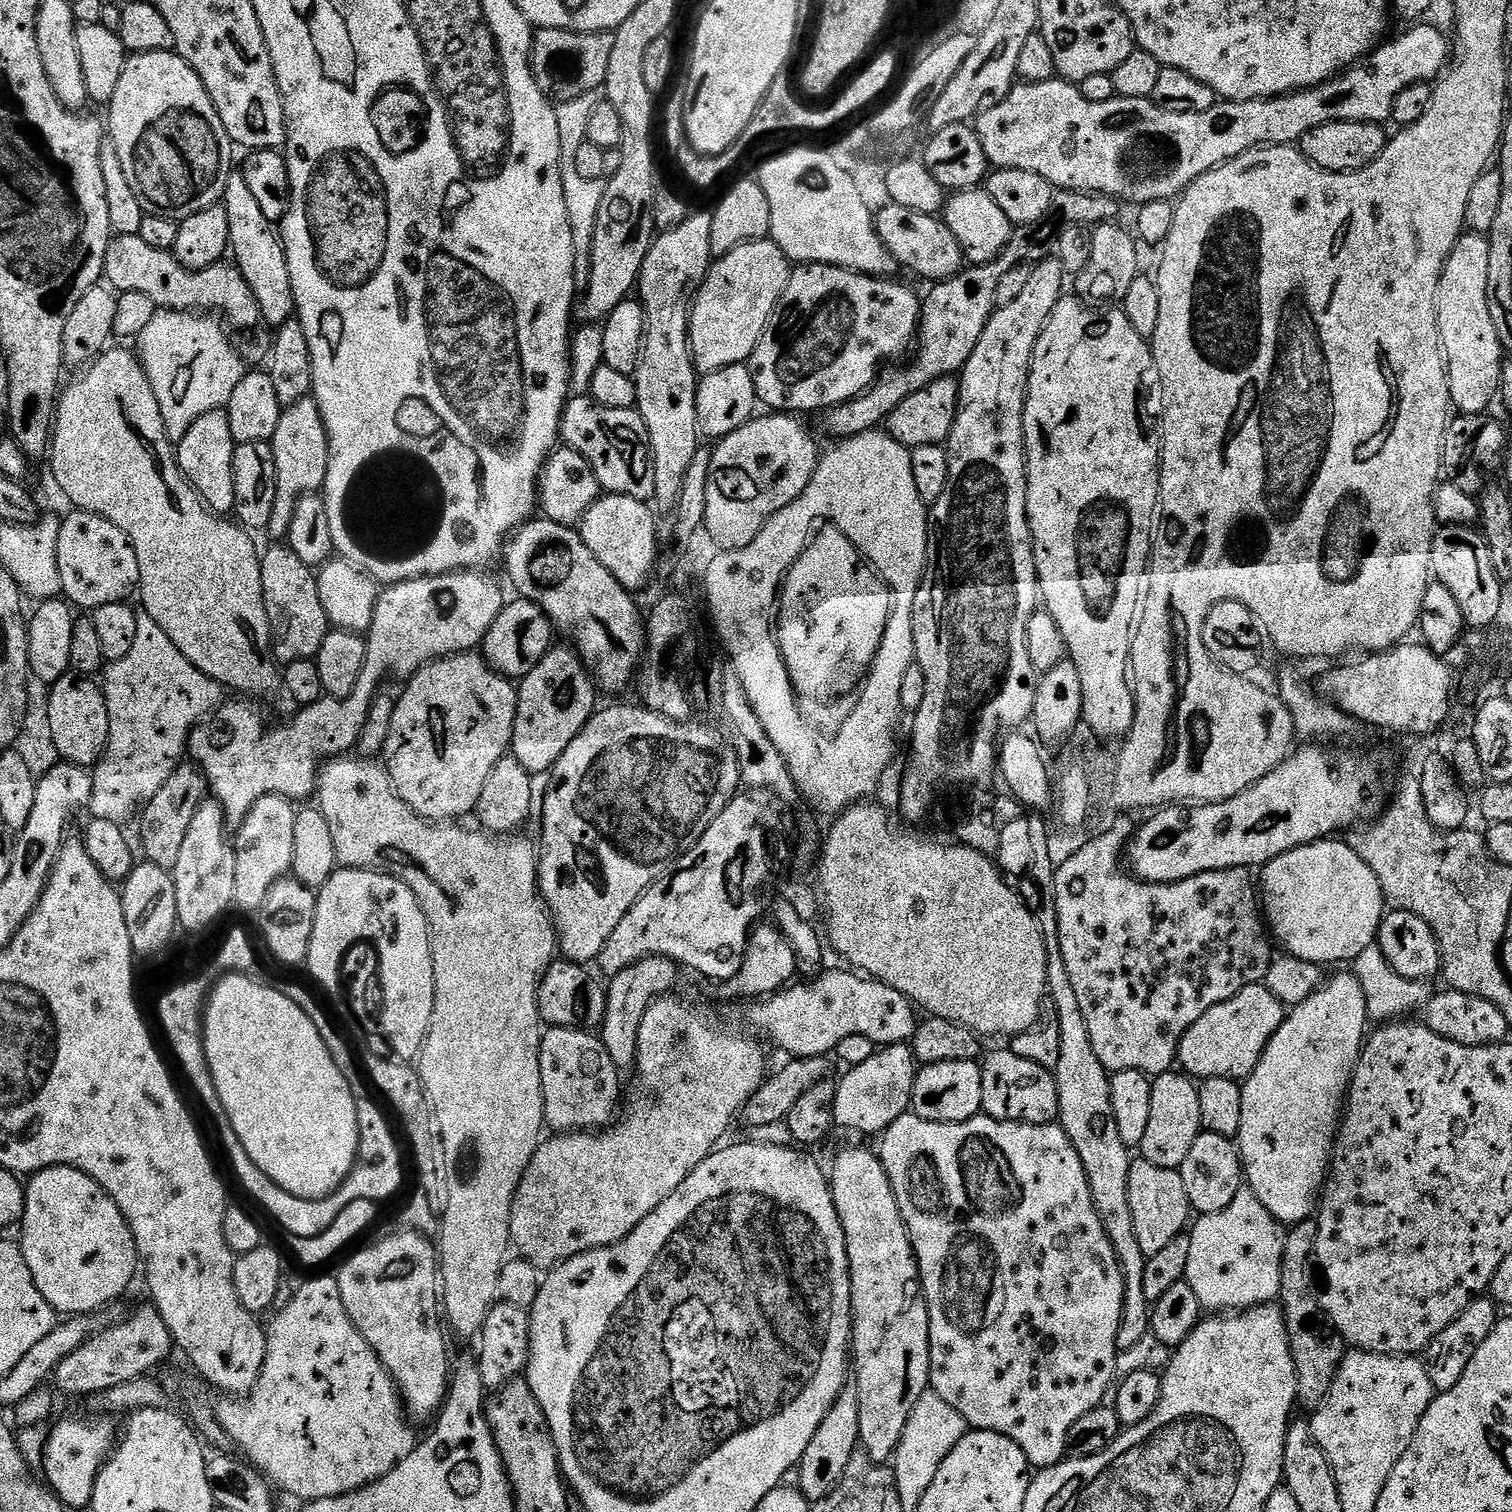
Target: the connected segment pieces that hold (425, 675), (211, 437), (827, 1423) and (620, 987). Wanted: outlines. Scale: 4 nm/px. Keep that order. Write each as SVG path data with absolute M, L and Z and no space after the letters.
M475 651L460 652L456 656L444 656L440 660L434 660L420 669L415 676L411 677L403 685L404 693L399 693L394 710L394 718L390 718L390 738L386 738L386 746L382 753L383 763L388 769L388 776L392 785L396 787L396 796L410 806L410 810L417 812L429 822L452 822L455 816L464 816L475 809L478 798L482 798L482 786L486 786L486 778L494 770L497 762L509 751L512 742L512 727L516 717L516 689L517 685L509 680L507 676L495 672L484 659L483 655Z
M223 408L210 410L210 414L202 414L190 430L186 430L186 438L175 445L176 461L184 477L196 488L204 503L217 514L228 514L235 509L234 498L234 450L237 442L230 434L230 418Z
M849 1382L845 1384L842 1394L838 1394L830 1414L826 1414L826 1418L822 1418L822 1426L818 1426L814 1438L810 1438L810 1446L806 1446L800 1459L798 1488L808 1501L815 1502L831 1494L836 1483L842 1478L846 1466L850 1466L850 1458L858 1450L859 1442L858 1390L855 1383Z
M647 956L609 979L606 988L607 1010L600 1025L600 1037L607 1054L621 1072L635 1065L640 1044L641 1022L654 999L667 995L678 980L679 965L664 956Z

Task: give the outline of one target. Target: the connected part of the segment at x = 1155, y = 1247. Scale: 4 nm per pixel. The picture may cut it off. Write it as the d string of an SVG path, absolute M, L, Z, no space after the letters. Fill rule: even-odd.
M1143 1158L1133 1159L1130 1166L1130 1214L1134 1217L1134 1234L1138 1234L1138 1246L1142 1246L1145 1258L1158 1254L1158 1250L1166 1250L1174 1238L1185 1235L1190 1224L1188 1216L1193 1215L1193 1210L1192 1203L1186 1198L1186 1185L1182 1183L1179 1171L1154 1166L1154 1162L1146 1162Z

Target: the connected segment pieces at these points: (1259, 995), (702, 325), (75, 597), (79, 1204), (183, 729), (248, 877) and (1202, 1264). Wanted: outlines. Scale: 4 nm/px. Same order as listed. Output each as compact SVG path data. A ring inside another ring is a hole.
M1263 983L1243 988L1234 998L1214 1006L1186 1030L1180 1043L1178 1064L1187 1075L1201 1081L1210 1078L1230 1078L1241 1082L1258 1066L1258 1058L1266 1050L1270 1038L1282 1026L1286 1006Z
M771 238L752 240L719 257L708 270L708 277L696 290L692 313L688 323L688 344L692 347L692 360L696 371L707 374L726 366L743 364L752 357L778 302L788 285L790 261L786 253Z
M79 510L69 511L69 516L66 515L60 521L60 533L58 534L58 574L60 575L60 590L61 593L77 609L94 610L98 606L106 606L110 602L124 602L129 599L128 595L135 593L140 586L140 571L138 570L138 554L134 554L134 546L130 542L130 538L122 530L118 530L118 526L114 526L114 522L110 522L106 518L102 518L93 512L81 512Z
M58 1166L35 1173L24 1189L24 1214L19 1228L18 1243L30 1274L34 1274L34 1286L38 1286L42 1298L57 1313L73 1316L99 1313L99 1308L114 1303L138 1276L134 1234L122 1210L118 1210L109 1192L102 1190L94 1178L82 1174L82 1170Z
M143 610L137 611L136 617L138 631L130 654L121 660L111 661L103 673L102 687L106 710L110 714L108 751L92 772L92 789L86 805L87 811L92 811L91 819L106 818L106 822L119 825L123 825L124 820L130 819L132 815L133 819L137 815L138 806L147 804L150 798L154 798L154 794L158 794L158 790L162 790L162 786L166 786L166 778L170 778L170 774L174 774L176 767L185 759L193 728L211 716L226 696L224 685L202 674L198 666L188 661L186 654L182 654L182 650L178 650L178 646L166 638L162 626L158 626L154 618L150 618Z
M285 796L258 798L246 814L242 826L234 832L234 904L244 912L259 913L266 894L274 882L285 879L291 873L294 862L294 822L297 805Z
M1242 1186L1226 1210L1200 1216L1197 1221L1187 1233L1190 1258L1186 1261L1184 1279L1190 1290L1198 1294L1201 1309L1208 1311L1209 1308L1212 1314L1236 1314L1260 1304L1273 1303L1279 1297L1280 1283L1286 1275L1286 1228L1258 1202L1258 1194Z

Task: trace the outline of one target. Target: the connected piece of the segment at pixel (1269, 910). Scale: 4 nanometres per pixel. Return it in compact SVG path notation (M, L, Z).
M1343 839L1315 840L1313 844L1303 844L1286 854L1278 854L1278 858L1263 865L1260 874L1258 892L1262 897L1263 915L1275 943L1279 947L1281 944L1287 955L1321 966L1344 966L1347 960L1355 962L1358 954L1369 951L1377 943L1380 924L1386 915L1382 886L1378 886L1374 870L1370 870Z

